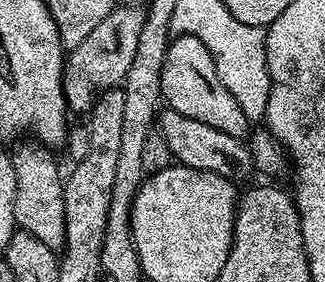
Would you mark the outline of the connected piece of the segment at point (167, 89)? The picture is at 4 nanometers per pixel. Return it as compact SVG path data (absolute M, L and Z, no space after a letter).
M193 36L171 37L166 58L162 66L163 103L178 114L186 114L186 118L195 118L198 122L206 122L206 126L214 126L214 130L222 130L222 134L230 134L235 140L244 140L250 132L250 121L242 114L242 106L234 102L234 94L222 86L222 78L218 78L214 58L210 58L210 50L198 42Z

